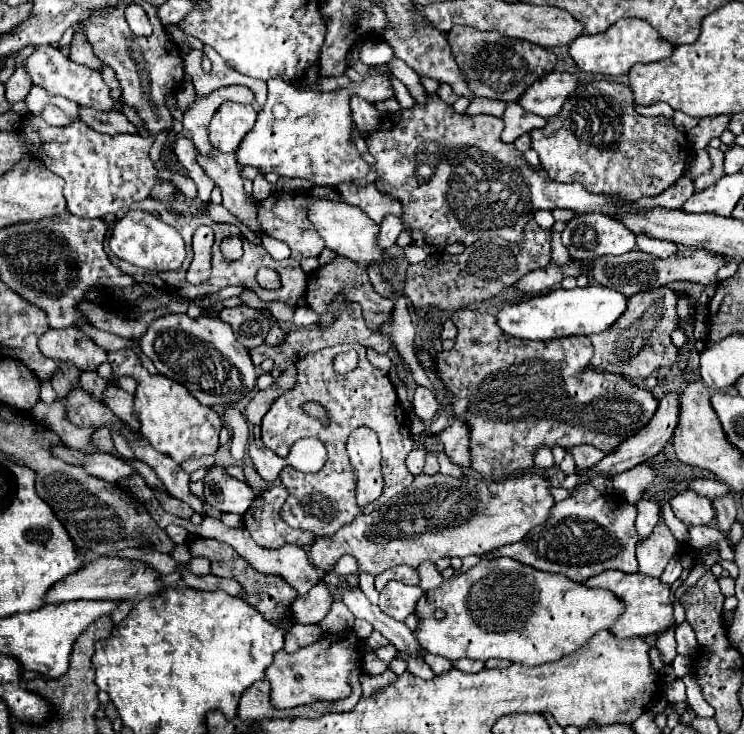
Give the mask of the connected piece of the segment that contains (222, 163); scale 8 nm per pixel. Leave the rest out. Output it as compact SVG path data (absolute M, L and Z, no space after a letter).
M217 148L211 150L209 156L201 156L197 150L197 164L205 170L205 174L219 186L223 192L223 206L233 212L249 230L255 230L263 234L257 222L257 204L245 196L243 190L243 178L239 176L235 154L217 152Z

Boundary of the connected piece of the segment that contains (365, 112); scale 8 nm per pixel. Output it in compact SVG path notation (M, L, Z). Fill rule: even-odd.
M353 96L353 100L351 100L351 112L353 112L355 126L359 128L359 132L363 136L373 132L379 126L379 122L381 122L381 116L375 110L375 106L369 104L367 100L361 100L359 96Z

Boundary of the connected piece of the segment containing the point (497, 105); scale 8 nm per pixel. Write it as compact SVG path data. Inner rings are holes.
M475 98L465 112L467 114L493 114L493 116L501 118L505 106L507 104L503 104L503 102L495 102L495 100L487 100L487 98Z

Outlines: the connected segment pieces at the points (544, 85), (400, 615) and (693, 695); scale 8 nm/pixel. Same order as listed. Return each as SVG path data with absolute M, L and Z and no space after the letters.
M551 72L549 76L545 76L545 80L533 82L519 100L519 104L527 112L551 118L561 112L565 100L577 90L577 86L579 82L575 76L567 72Z
M391 580L381 590L379 608L387 616L393 616L395 620L405 620L409 614L415 612L415 604L423 594L425 590L421 590L419 586L407 586L407 584Z
M693 672L686 674L682 681L686 686L686 696L687 702L691 708L695 711L698 717L702 718L713 718L715 715L715 710L707 704L703 695L701 694L701 688Z

